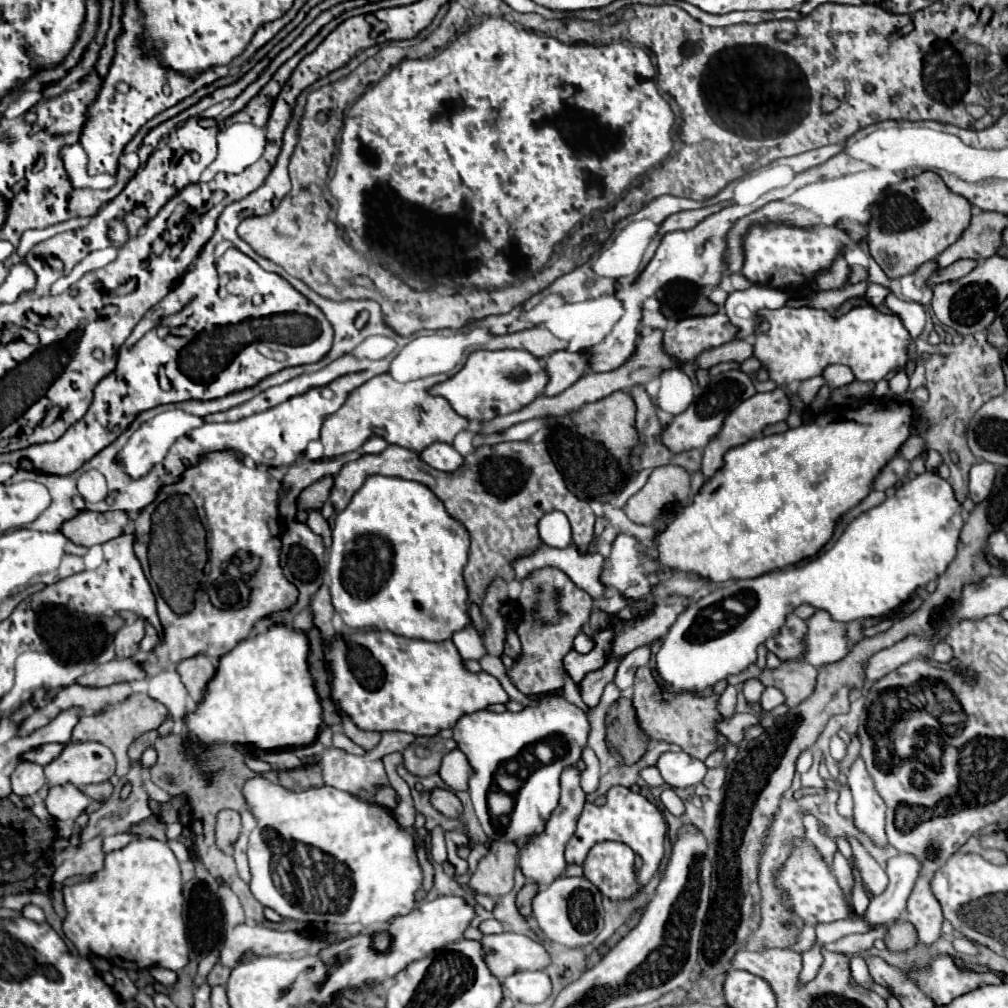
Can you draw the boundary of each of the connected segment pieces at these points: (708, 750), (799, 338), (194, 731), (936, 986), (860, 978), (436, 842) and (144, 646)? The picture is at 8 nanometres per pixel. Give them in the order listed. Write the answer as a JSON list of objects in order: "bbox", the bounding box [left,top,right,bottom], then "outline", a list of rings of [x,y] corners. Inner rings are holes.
[{"bbox":[632,666,726,760],"outline":[[[642,666],[642,670],[638,670],[638,684],[634,686],[632,704],[636,710],[638,724],[650,740],[676,744],[690,756],[698,760],[706,760],[708,754],[712,754],[718,746],[720,732],[716,730],[716,724],[722,722],[722,714],[718,712],[718,700],[724,688],[726,688],[726,680],[718,682],[718,686],[714,686],[712,696],[706,696],[706,698],[692,696],[692,694],[660,694],[650,668]],[[660,696],[668,696],[668,702],[660,702]]]},{"bbox":[754,304,910,386],"outline":[[[872,304],[852,308],[848,314],[834,318],[826,310],[818,308],[776,308],[776,310],[760,310],[760,316],[770,324],[770,330],[764,334],[756,334],[754,344],[754,356],[762,362],[762,366],[770,372],[770,380],[774,380],[778,386],[790,384],[790,382],[802,382],[814,376],[820,376],[822,370],[830,364],[844,364],[854,374],[856,380],[882,380],[894,370],[902,370],[906,366],[906,346],[910,342],[908,330],[902,326],[900,318],[894,314],[884,314],[876,310]]]},{"bbox":[186,622,322,750],"outline":[[[284,622],[272,624],[264,634],[250,636],[242,640],[230,654],[220,658],[218,676],[210,680],[204,700],[198,704],[194,714],[186,716],[188,726],[188,742],[200,740],[202,744],[212,742],[230,742],[230,744],[246,744],[254,742],[256,748],[262,750],[278,750],[278,748],[298,748],[314,742],[320,726],[322,726],[322,706],[314,688],[314,680],[308,670],[308,652],[310,640],[304,630],[286,626]]]},{"bbox":[908,956,1002,1006],"outline":[[[950,956],[934,958],[932,966],[920,972],[908,970],[918,986],[934,1000],[936,1006],[946,1006],[954,998],[976,990],[982,984],[1000,984],[1002,978],[992,972],[968,972],[960,970]]]},{"bbox":[850,956,872,990],"outline":[[[854,956],[854,958],[850,960],[850,974],[852,974],[852,980],[854,980],[858,986],[870,990],[870,982],[872,982],[872,978],[870,978],[870,972],[868,972],[868,968],[866,968],[864,958]]]},{"bbox":[430,826,446,862],"outline":[[[436,826],[432,830],[432,846],[430,846],[430,858],[434,862],[446,862],[446,844],[444,844],[444,830]]]},{"bbox":[140,622,158,652],"outline":[[[146,622],[146,636],[140,642],[140,650],[142,652],[152,652],[156,646],[158,646],[158,632],[150,622]]]}]

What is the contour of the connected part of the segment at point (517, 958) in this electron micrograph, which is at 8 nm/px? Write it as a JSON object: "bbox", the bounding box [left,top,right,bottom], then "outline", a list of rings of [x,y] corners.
{"bbox":[480,932,550,980],"outline":[[[502,932],[488,934],[480,942],[486,952],[494,952],[486,954],[486,962],[492,974],[500,980],[520,970],[544,970],[550,966],[550,954],[546,952],[544,944],[528,936]]]}

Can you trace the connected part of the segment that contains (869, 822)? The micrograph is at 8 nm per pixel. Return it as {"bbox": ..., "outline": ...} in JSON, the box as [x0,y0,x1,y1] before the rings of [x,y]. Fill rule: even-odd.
{"bbox":[848,758,886,848],"outline":[[[856,758],[848,772],[848,786],[854,798],[854,826],[864,832],[878,848],[886,848],[886,834],[884,834],[884,812],[886,806],[874,784],[870,782],[870,774],[862,766],[862,758]]]}

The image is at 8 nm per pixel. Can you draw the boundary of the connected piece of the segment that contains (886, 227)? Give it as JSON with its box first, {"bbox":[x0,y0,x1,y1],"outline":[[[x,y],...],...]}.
{"bbox":[866,172,970,278],"outline":[[[922,172],[920,176],[892,184],[872,206],[872,218],[866,226],[870,254],[888,278],[912,274],[920,264],[934,260],[960,238],[962,230],[970,224],[970,208],[970,202],[950,192],[936,172]]]}

